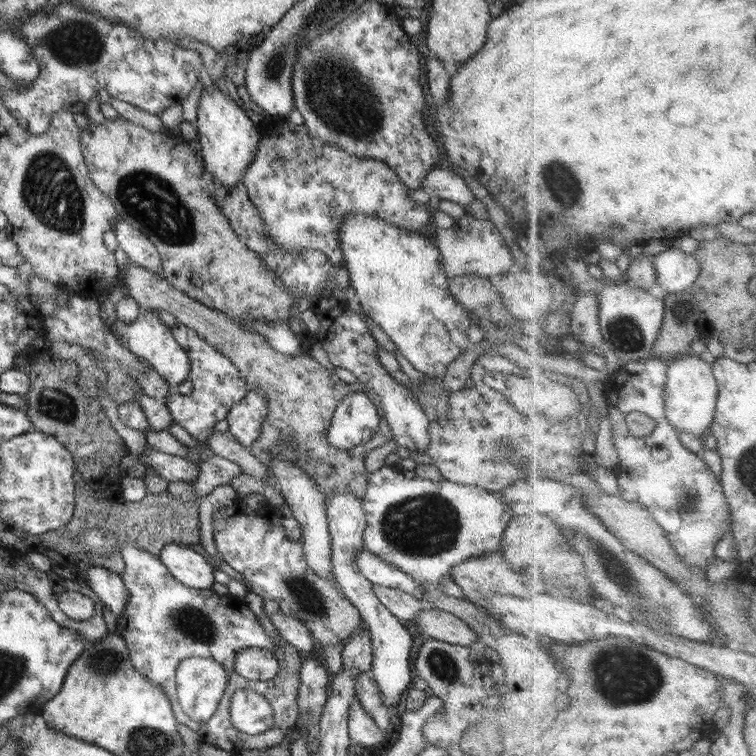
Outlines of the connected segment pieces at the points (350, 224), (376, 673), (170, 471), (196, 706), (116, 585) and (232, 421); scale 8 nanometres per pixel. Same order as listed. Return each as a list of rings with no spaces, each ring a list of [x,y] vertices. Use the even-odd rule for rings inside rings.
[[[355,213],[339,229],[339,247],[364,314],[388,334],[416,370],[444,377],[448,365],[468,350],[466,330],[476,321],[450,294],[451,278],[443,271],[433,238]]]
[[[339,489],[330,500],[325,500],[325,513],[328,517],[328,532],[332,539],[332,575],[339,585],[344,596],[356,606],[362,621],[370,631],[372,641],[372,666],[371,674],[376,682],[383,699],[383,704],[388,709],[394,709],[402,702],[402,694],[414,686],[412,680],[412,639],[413,630],[408,623],[396,618],[374,595],[372,582],[370,582],[356,566],[356,555],[363,549],[363,532],[366,528],[366,514],[362,506],[362,499],[354,497],[349,491]]]
[[[148,446],[140,454],[140,459],[145,462],[146,468],[156,470],[169,484],[172,482],[194,483],[198,478],[200,467],[197,463],[174,454],[160,452],[156,448]]]
[[[192,657],[182,660],[175,672],[177,700],[183,712],[195,722],[209,723],[217,712],[221,699],[226,694],[229,674],[224,666],[213,658]]]
[[[91,566],[86,570],[86,584],[99,596],[103,606],[110,609],[114,616],[122,615],[129,594],[120,574],[104,566]]]
[[[258,387],[249,390],[244,399],[228,411],[225,418],[229,424],[228,431],[236,437],[238,443],[250,449],[252,443],[260,437],[266,412],[268,412],[268,407],[266,407],[266,399],[262,391]]]

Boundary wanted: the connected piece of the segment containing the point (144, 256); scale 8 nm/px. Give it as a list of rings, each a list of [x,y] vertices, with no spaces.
[[[118,219],[113,223],[113,227],[120,249],[128,255],[131,262],[161,276],[160,254],[154,244],[124,220]]]

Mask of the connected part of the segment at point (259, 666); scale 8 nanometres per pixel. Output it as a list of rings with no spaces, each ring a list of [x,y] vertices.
[[[242,648],[236,654],[234,671],[250,681],[270,681],[280,672],[280,662],[271,649]]]

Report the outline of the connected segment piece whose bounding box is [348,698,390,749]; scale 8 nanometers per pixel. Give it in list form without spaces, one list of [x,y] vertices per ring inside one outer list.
[[[357,698],[351,703],[348,719],[349,737],[354,746],[371,749],[388,746],[389,731],[376,726]]]

